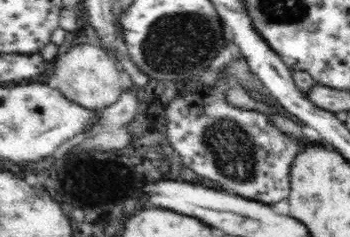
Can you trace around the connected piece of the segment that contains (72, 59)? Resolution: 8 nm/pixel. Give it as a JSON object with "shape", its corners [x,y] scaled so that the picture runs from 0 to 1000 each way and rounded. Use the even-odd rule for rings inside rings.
{"shape":[[[260,177],[229,181],[154,249],[151,359],[200,426],[277,468],[337,426],[366,342],[329,241]]]}

